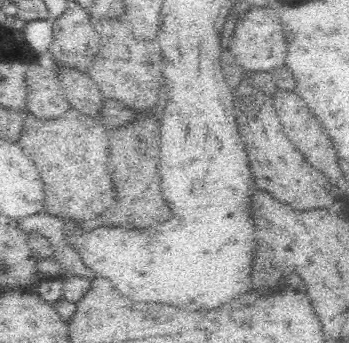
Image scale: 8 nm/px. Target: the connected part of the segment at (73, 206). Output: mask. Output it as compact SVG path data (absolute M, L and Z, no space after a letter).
M71 108L56 120L28 116L22 135L16 142L27 149L45 181L45 211L59 217L93 219L113 205L117 199L115 183L109 177L109 137L93 117Z

